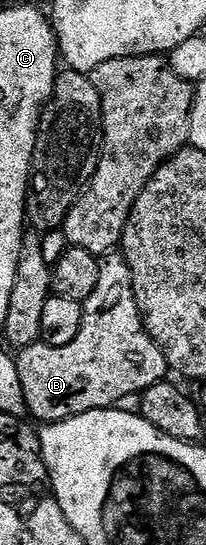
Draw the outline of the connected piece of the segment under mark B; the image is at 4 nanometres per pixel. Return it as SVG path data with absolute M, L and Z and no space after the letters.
M115 250L107 252L98 262L98 277L96 278L96 290L92 290L92 294L82 305L82 313L84 314L84 322L80 326L80 334L76 334L73 342L68 342L68 346L48 346L41 342L28 345L17 353L16 359L19 368L21 385L24 388L24 402L27 403L27 410L31 417L42 420L43 425L54 424L58 420L72 420L76 414L84 414L92 410L100 410L101 408L113 408L121 405L121 400L126 400L129 396L137 397L144 390L148 390L148 386L163 383L167 379L168 365L164 354L160 350L160 346L156 346L153 338L147 334L146 327L142 321L140 310L136 306L136 298L134 297L134 287L132 286L132 270L128 270L128 262L122 256L121 251Z

